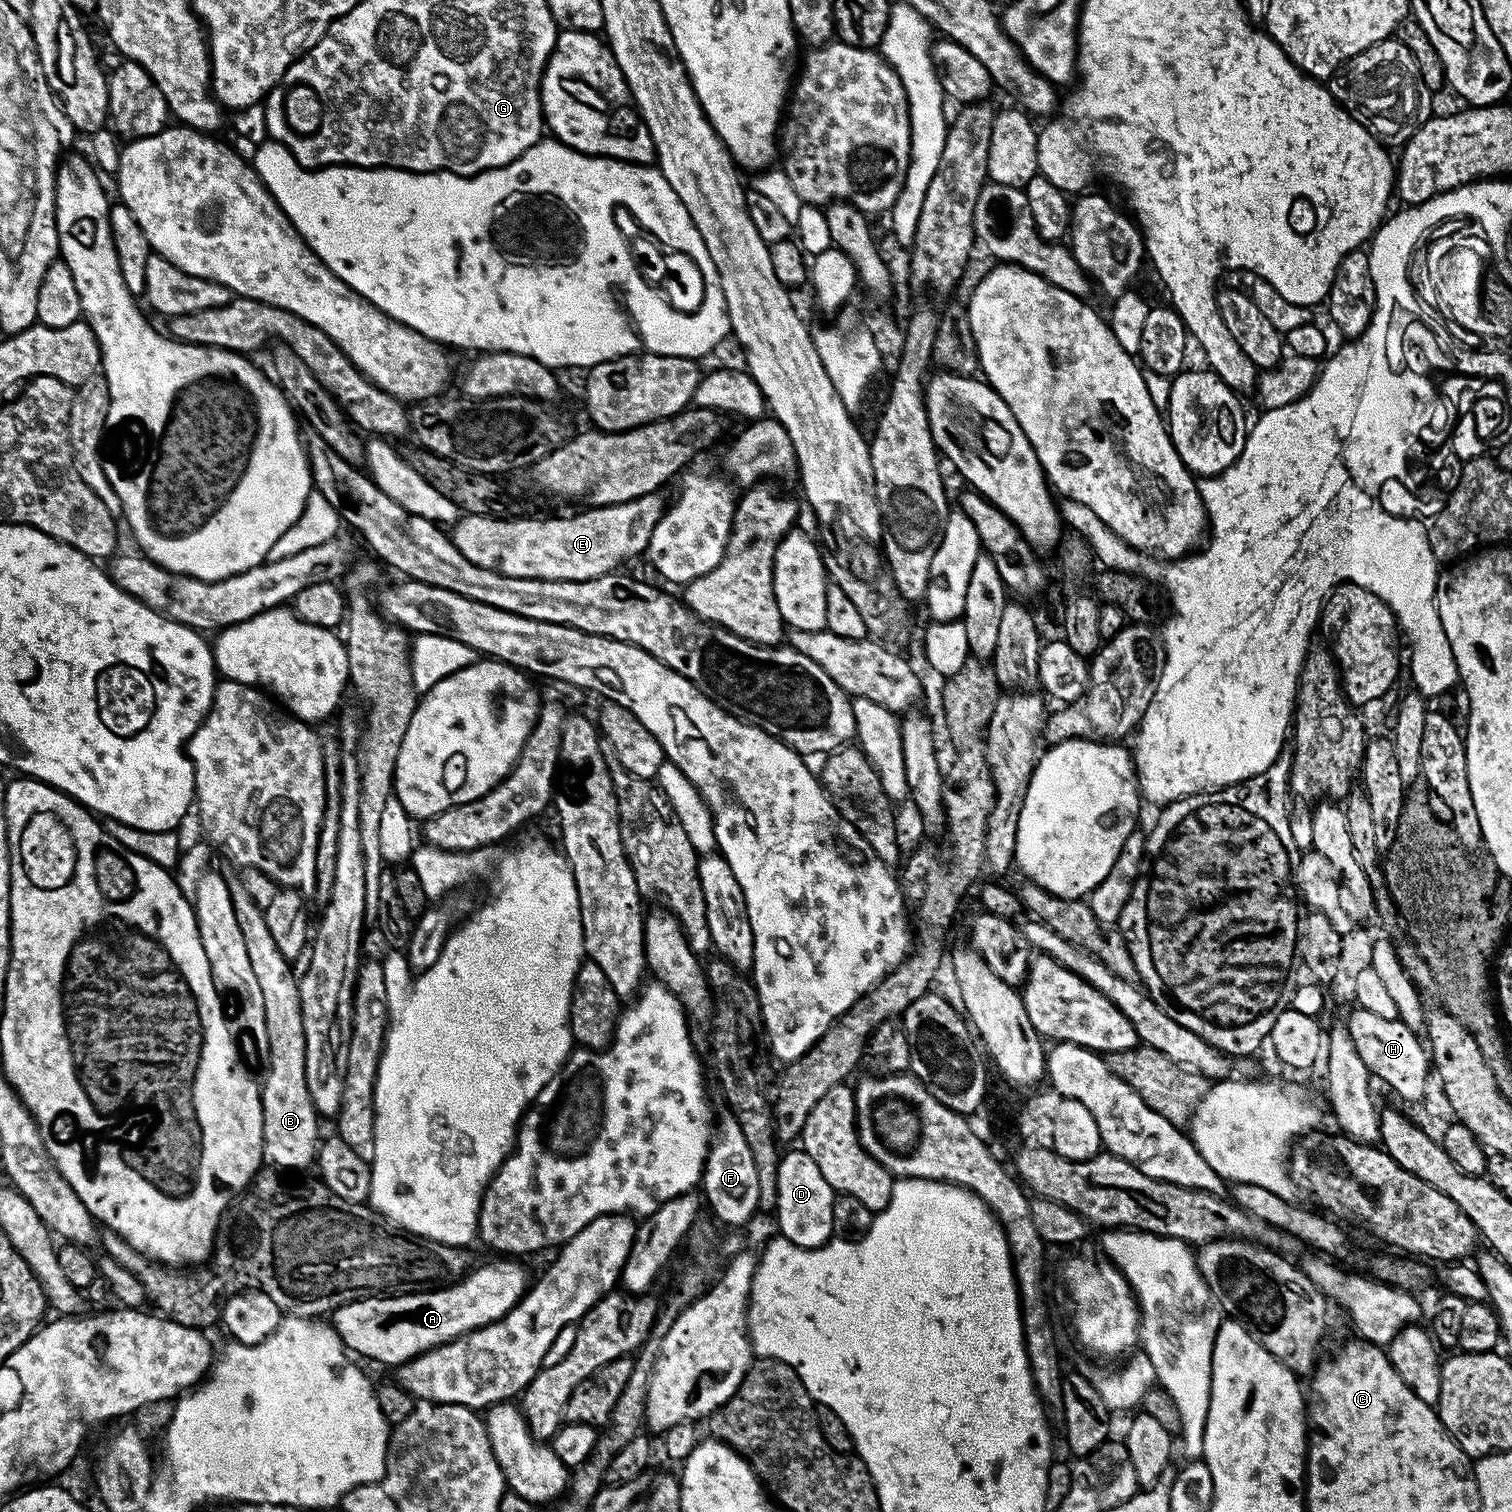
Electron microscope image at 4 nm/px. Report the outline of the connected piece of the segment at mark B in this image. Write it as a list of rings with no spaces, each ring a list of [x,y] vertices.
[[[245,927],[244,941],[246,954],[250,954],[250,966],[254,966],[254,978],[258,978],[258,987],[262,989],[264,1032],[268,1036],[268,1073],[262,1079],[260,1090],[260,1098],[264,1101],[264,1164],[273,1164],[276,1168],[311,1169],[316,1159],[318,1141],[321,1139],[321,1121],[306,1086],[299,983],[288,969],[291,968],[289,961],[274,946],[271,934],[257,928]]]

